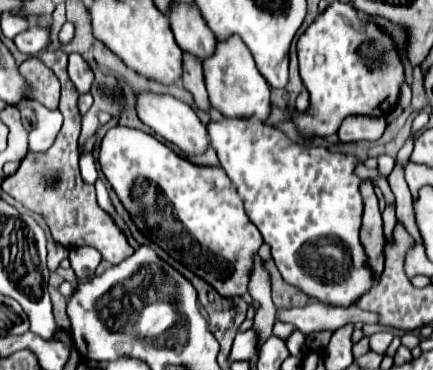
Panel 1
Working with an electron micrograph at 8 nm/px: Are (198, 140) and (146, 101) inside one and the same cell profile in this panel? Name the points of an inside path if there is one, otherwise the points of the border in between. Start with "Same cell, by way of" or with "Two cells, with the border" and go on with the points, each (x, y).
Same cell, by way of (171, 120)

